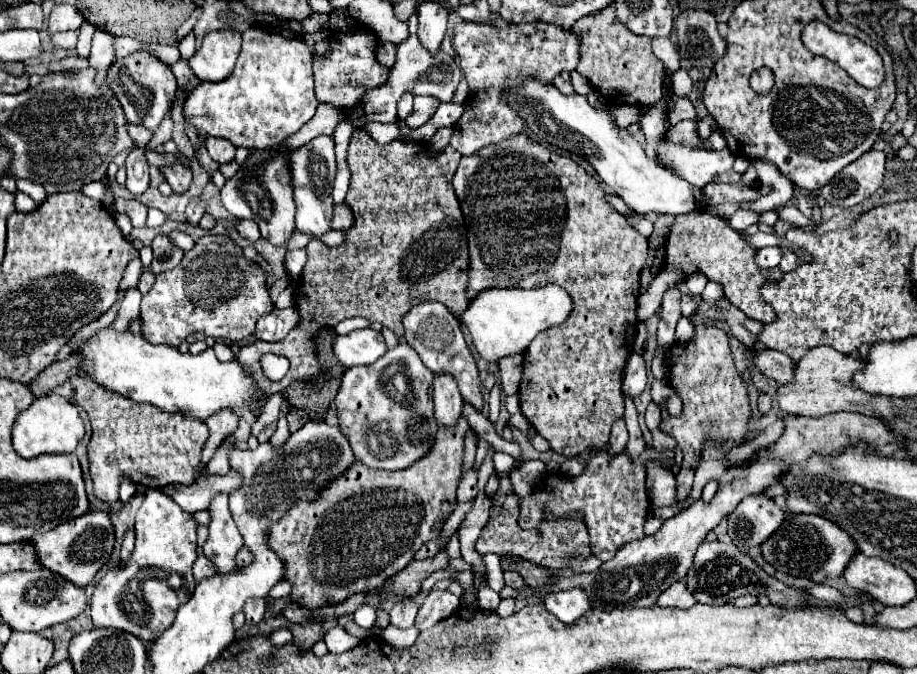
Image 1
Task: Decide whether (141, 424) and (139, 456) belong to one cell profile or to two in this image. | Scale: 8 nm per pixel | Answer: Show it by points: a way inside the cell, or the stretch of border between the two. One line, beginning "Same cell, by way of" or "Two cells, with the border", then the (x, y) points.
Same cell, by way of (140, 451)

